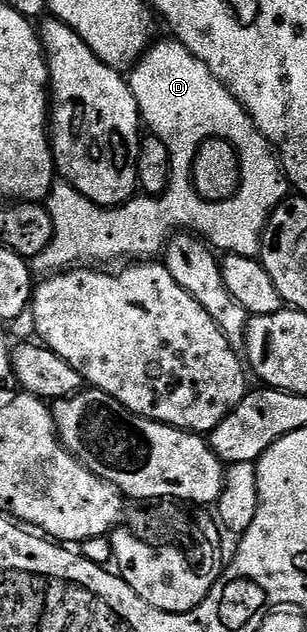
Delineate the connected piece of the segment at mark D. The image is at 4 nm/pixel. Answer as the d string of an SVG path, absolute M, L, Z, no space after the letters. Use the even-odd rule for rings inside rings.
M169 40L170 42L155 41L150 49L134 63L132 69L128 74L128 81L130 83L130 91L134 94L134 99L138 101L138 112L141 121L144 123L145 129L151 134L156 134L160 140L164 140L164 144L168 144L168 152L170 153L170 183L164 193L157 196L135 196L128 202L122 203L121 206L98 206L92 200L88 200L83 194L77 190L75 186L70 185L69 182L62 180L57 183L50 191L50 197L45 199L44 205L50 211L52 216L52 228L54 235L52 236L52 244L48 244L48 248L44 248L44 252L40 256L32 259L32 266L35 271L38 270L42 276L49 275L51 272L61 272L71 268L81 267L83 264L106 264L102 262L118 262L121 258L130 258L126 260L154 260L165 251L167 242L170 241L175 232L189 232L203 240L205 240L215 251L222 254L235 254L236 256L248 256L249 258L258 258L262 249L262 233L266 227L266 221L270 219L276 207L278 207L283 200L288 196L288 183L286 181L286 172L282 168L279 155L276 153L270 141L260 133L256 128L256 124L250 118L250 113L239 104L235 98L230 94L229 88L220 80L216 80L216 76L212 76L212 72L208 67L202 63L199 58L192 56L192 52L188 52L188 48L184 48L181 42L177 40ZM205 138L223 138L226 142L231 142L236 148L238 159L242 165L242 182L238 186L238 191L228 200L223 202L206 202L194 190L194 181L190 179L190 169L194 163L194 157L198 151L199 144Z

